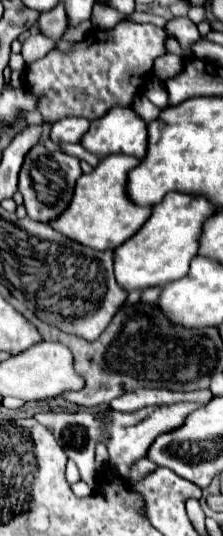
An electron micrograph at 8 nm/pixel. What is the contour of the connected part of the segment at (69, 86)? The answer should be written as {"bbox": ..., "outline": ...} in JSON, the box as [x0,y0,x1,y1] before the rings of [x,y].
{"bbox":[27,22,165,122],"outline":[[[119,22],[111,30],[91,30],[69,54],[61,54],[57,50],[49,52],[41,60],[27,66],[27,88],[35,92],[39,100],[39,112],[47,122],[55,122],[65,116],[83,116],[87,120],[95,120],[105,116],[115,106],[129,106],[133,96],[141,92],[145,76],[153,68],[153,60],[165,54],[165,30],[153,24],[133,24],[133,22]]]}

